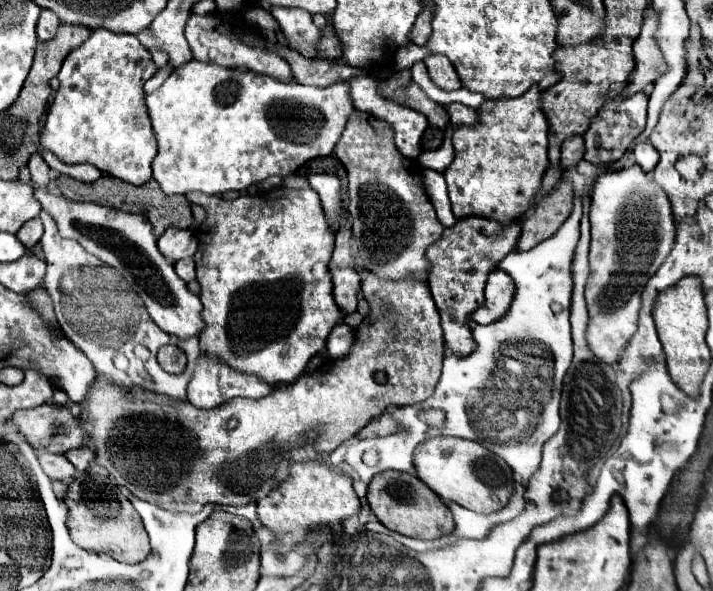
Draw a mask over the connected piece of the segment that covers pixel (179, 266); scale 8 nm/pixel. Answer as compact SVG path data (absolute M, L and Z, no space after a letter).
M183 258L183 260L175 262L175 272L177 272L179 278L183 278L185 282L195 280L195 262L193 262L193 258Z

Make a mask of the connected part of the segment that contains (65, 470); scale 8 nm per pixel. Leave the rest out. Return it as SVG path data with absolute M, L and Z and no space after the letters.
M39 452L37 460L43 468L43 472L51 478L51 480L61 480L61 482L69 482L77 470L73 468L73 464L63 456L63 454L51 454L51 452Z

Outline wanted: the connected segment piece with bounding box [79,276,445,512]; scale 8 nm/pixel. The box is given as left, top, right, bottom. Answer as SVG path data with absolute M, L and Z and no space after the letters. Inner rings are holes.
M407 276L403 280L365 280L361 290L371 306L371 314L357 328L357 342L351 354L343 362L329 362L311 374L301 374L293 384L279 386L261 400L233 398L213 410L201 410L187 400L167 398L141 386L125 390L97 374L89 384L85 400L79 404L81 422L91 426L87 436L95 450L95 462L107 468L119 486L165 510L199 512L207 502L249 504L265 498L279 486L281 478L287 478L291 462L333 452L371 418L385 412L387 406L407 406L429 398L441 376L445 358L443 330L429 286L419 278ZM375 372L385 372L387 380L379 384Z

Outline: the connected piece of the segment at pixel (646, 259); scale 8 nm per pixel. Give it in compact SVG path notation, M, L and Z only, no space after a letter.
M639 166L603 174L591 190L591 252L585 300L589 310L587 346L603 362L615 366L619 354L637 330L639 294L667 258L675 226L667 194L647 180Z

